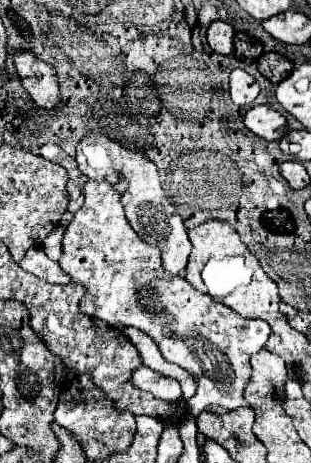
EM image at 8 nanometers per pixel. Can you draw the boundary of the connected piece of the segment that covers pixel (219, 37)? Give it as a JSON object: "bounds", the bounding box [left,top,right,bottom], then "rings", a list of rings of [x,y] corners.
{"bounds":[207,20,235,54],"rings":[[[221,20],[211,22],[211,26],[207,30],[207,42],[217,54],[233,52],[233,36],[235,36],[233,26],[227,22],[221,22]]]}

